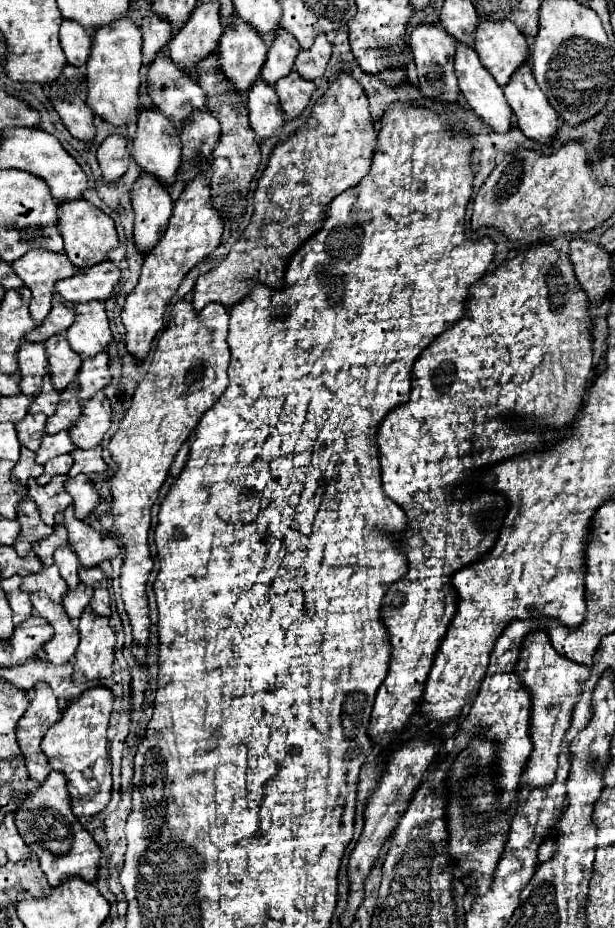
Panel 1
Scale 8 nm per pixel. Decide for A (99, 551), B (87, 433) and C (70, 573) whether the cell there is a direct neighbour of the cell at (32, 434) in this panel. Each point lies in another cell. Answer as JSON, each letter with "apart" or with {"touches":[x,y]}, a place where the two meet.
{"A":"apart","B":"apart","C":"apart"}

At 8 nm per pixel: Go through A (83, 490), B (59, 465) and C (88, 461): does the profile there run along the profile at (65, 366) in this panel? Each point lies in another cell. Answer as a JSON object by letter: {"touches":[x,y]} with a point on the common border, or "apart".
{"A":"apart","B":"apart","C":"apart"}

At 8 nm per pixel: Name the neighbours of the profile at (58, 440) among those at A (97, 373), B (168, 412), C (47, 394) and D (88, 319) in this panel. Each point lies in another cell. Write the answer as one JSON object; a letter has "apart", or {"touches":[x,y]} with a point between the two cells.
{"A":"apart","B":"apart","C":"apart","D":"apart"}

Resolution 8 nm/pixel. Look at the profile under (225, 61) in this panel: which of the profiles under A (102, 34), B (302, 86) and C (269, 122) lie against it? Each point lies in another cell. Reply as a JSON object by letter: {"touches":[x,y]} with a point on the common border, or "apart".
{"A":"apart","B":"apart","C":{"touches":[251,83]}}

